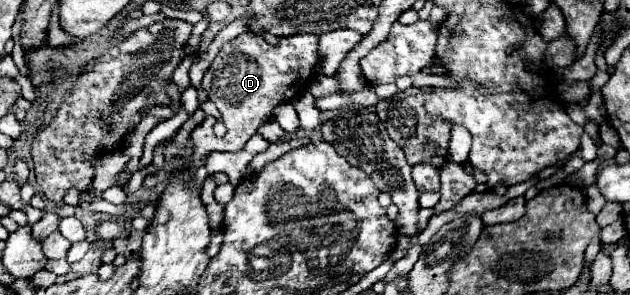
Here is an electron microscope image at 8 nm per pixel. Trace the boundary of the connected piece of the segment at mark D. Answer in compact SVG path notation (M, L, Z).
M246 32L236 40L224 44L202 80L202 88L222 112L222 120L228 128L228 134L220 140L216 150L238 152L240 148L244 148L244 144L256 134L256 130L270 120L272 110L280 102L292 100L296 96L296 78L298 94L304 92L316 62L318 36L312 34L280 38L278 46L270 46L262 36L252 36Z

